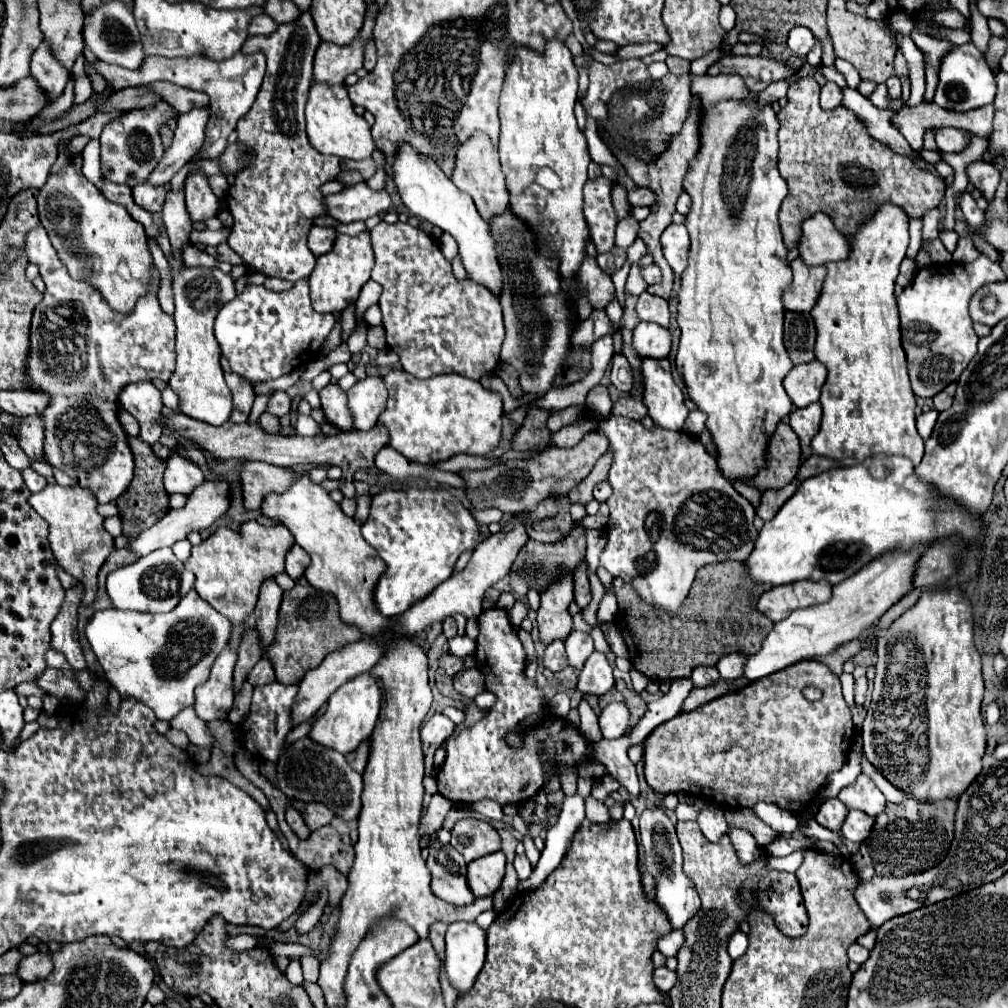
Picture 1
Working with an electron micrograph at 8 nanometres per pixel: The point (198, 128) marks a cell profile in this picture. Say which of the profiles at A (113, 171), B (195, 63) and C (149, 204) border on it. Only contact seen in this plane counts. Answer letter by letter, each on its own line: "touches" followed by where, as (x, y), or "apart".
A: touches (157, 165)
B: touches (206, 129)
C: touches (157, 185)

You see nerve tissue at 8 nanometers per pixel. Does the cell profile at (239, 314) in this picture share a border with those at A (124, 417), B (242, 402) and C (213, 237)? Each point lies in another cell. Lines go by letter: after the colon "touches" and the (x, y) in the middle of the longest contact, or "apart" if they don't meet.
A: apart
B: touches (242, 376)
C: apart

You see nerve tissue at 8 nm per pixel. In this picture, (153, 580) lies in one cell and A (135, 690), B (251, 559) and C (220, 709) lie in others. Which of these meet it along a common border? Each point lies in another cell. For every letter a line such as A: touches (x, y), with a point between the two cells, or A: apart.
A: touches (153, 612)
B: touches (192, 571)
C: apart

